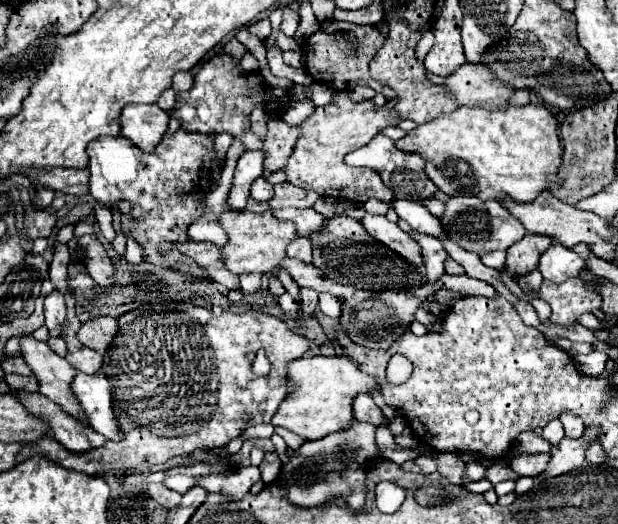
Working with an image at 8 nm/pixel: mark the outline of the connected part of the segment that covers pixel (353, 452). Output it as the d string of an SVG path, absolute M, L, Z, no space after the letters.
M354 420L352 426L344 432L334 432L322 440L306 442L298 450L298 456L292 456L282 466L282 472L278 478L288 492L288 500L294 506L312 508L312 506L328 502L330 498L344 498L344 494L348 492L348 484L340 478L340 468L344 468L348 462L364 464L364 462L380 456L376 442L374 442L374 432L376 432L376 428L372 424Z

